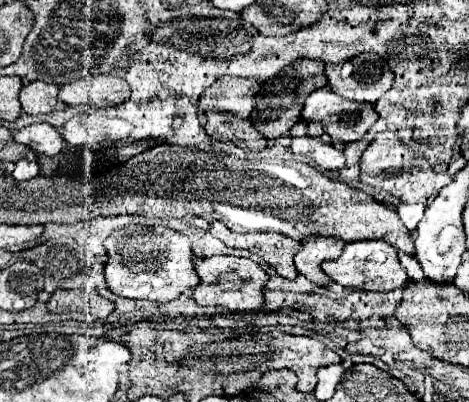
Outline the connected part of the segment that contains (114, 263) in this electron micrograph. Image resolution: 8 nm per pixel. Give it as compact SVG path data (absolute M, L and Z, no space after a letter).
M128 224L114 230L106 240L104 248L108 254L104 266L106 288L122 298L146 298L153 302L170 302L200 282L194 272L190 240L166 226L142 226Z

